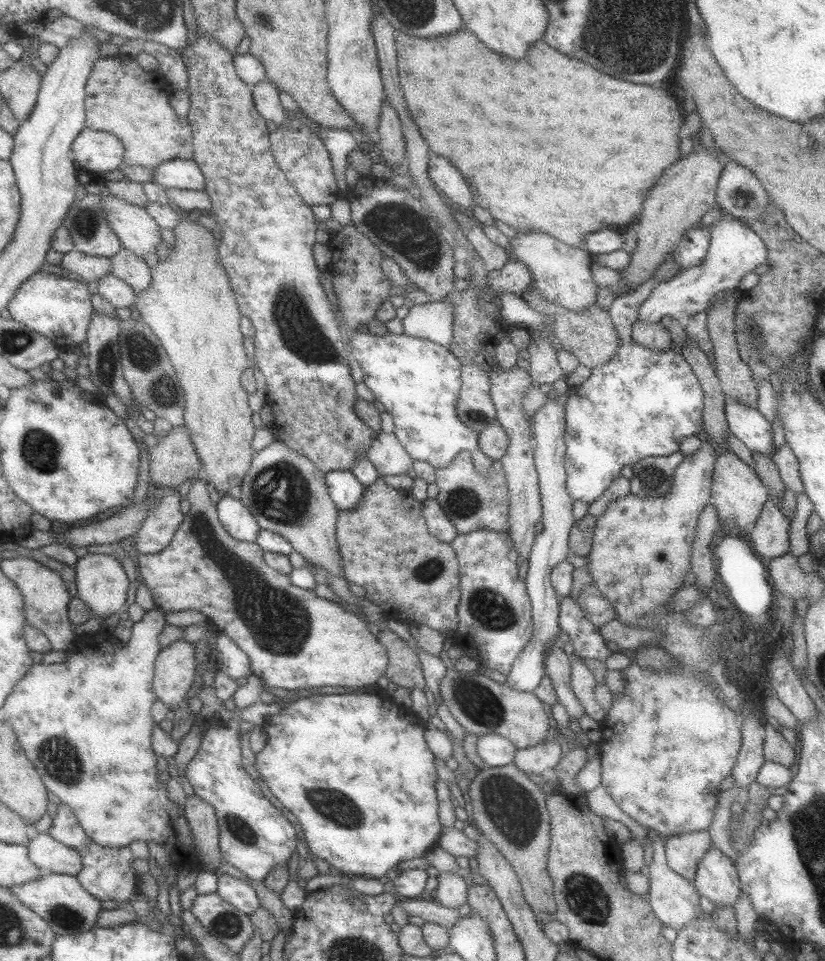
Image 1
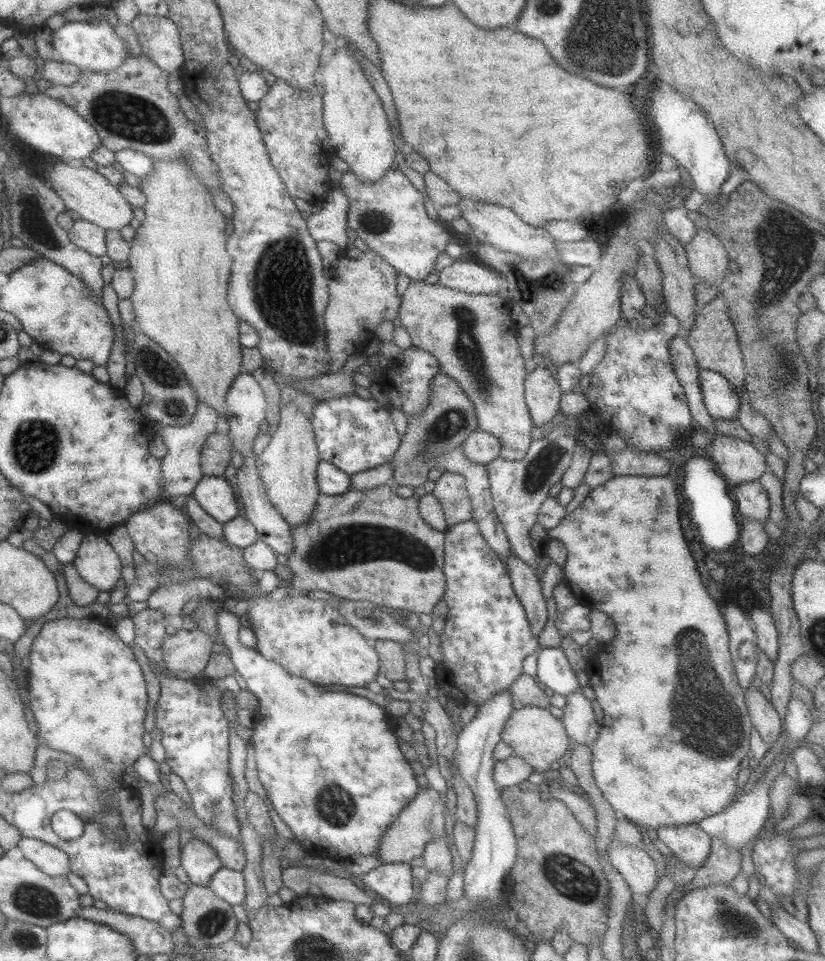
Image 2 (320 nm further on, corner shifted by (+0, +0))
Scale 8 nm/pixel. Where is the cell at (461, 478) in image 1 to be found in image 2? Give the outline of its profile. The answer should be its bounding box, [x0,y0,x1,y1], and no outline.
[433,471,474,527]

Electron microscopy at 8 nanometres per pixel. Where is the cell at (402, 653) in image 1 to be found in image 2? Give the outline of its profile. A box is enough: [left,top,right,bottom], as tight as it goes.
[374,639,406,681]

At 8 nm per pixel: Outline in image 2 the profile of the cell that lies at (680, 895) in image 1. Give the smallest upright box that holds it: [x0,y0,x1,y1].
[607,841,659,897]

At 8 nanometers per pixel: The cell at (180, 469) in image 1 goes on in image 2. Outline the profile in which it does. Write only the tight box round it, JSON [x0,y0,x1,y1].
[201,433,234,476]

